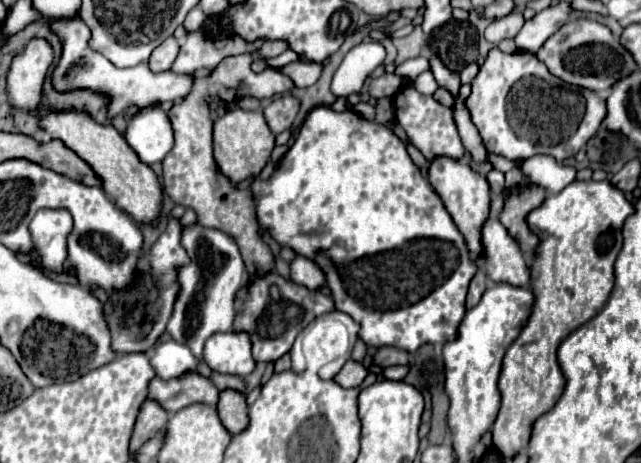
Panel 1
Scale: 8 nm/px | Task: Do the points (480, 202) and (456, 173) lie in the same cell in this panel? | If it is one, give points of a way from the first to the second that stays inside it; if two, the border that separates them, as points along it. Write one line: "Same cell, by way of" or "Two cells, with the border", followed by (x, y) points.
Same cell, by way of (480, 204), (473, 208)

